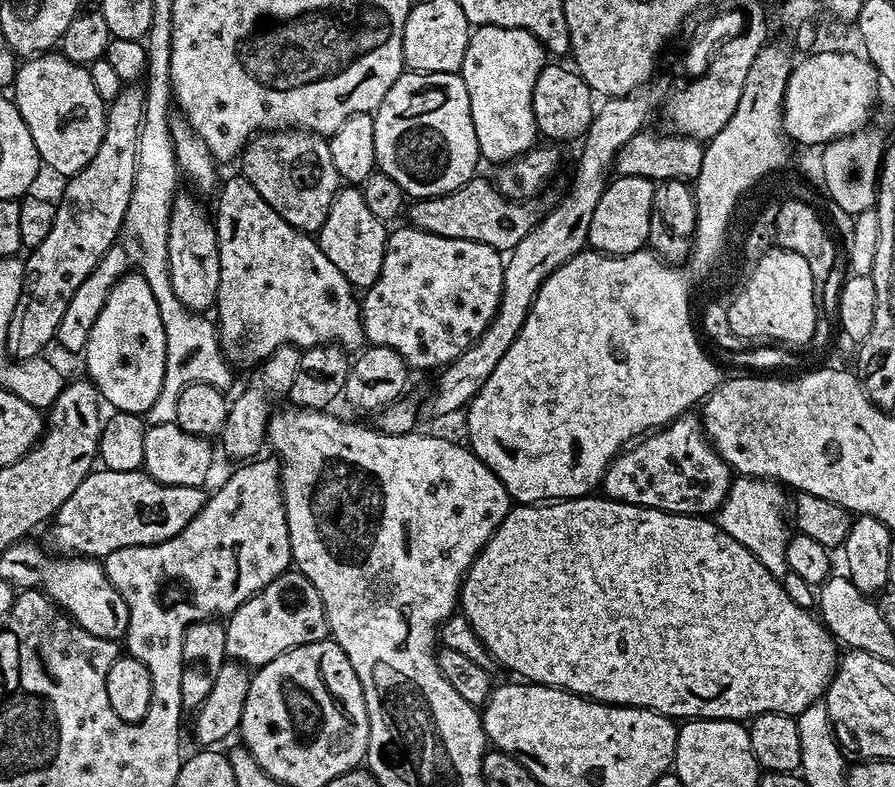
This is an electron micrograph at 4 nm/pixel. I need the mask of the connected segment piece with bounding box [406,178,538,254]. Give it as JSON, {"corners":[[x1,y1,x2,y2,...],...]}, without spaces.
{"corners":[[470,179,458,190,441,196,413,199,406,208,407,223,442,238,482,242,501,254,511,252,514,246,518,246,518,242,522,242,522,238,526,238,526,234,530,234,537,222,538,212,531,208,531,203,503,196,491,179,480,179]]}

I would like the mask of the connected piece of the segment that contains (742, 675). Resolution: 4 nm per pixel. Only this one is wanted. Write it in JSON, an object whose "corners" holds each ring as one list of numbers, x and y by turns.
{"corners":[[600,494,513,507,468,567,460,586,458,608,493,661,517,672,520,675,517,677,533,684,545,684,548,688,565,688,602,704,645,708,673,718,748,722,767,712,797,717,828,691,838,667,838,644,828,629,809,609,794,603,790,594,786,594,783,583,770,574,766,566,762,566,762,562,742,546,742,542,734,542,730,534,721,530,715,519,679,516,657,508,643,508,641,504,609,500]]}

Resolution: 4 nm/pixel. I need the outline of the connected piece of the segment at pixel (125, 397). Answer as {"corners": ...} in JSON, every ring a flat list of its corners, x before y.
{"corners":[[129,271,128,275,122,277,110,290,106,304,102,306,102,312,98,314,98,322,94,322,94,330,90,330,90,338,84,347,82,359,84,359,84,368,88,371,85,372,87,379,91,380,105,405,113,404,111,407,117,412,135,412,137,414,146,414,150,410,150,406,154,406,154,398,158,398,158,390,162,390,163,372,166,370,166,330,162,326,162,314,158,314,158,302,154,302,154,294,150,291,150,285,146,283,146,278,141,276,139,271]]}

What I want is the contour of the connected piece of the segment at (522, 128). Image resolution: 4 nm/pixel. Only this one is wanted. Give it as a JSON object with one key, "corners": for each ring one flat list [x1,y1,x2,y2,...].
{"corners":[[481,24,471,29,466,54,462,58,460,77,466,82,466,94,470,94,470,114,474,122,474,134,478,138,478,150,485,161,493,160,499,166,509,160,515,160,534,147,538,140,532,99,534,82,546,63,544,47,526,30,507,28,497,24]]}

